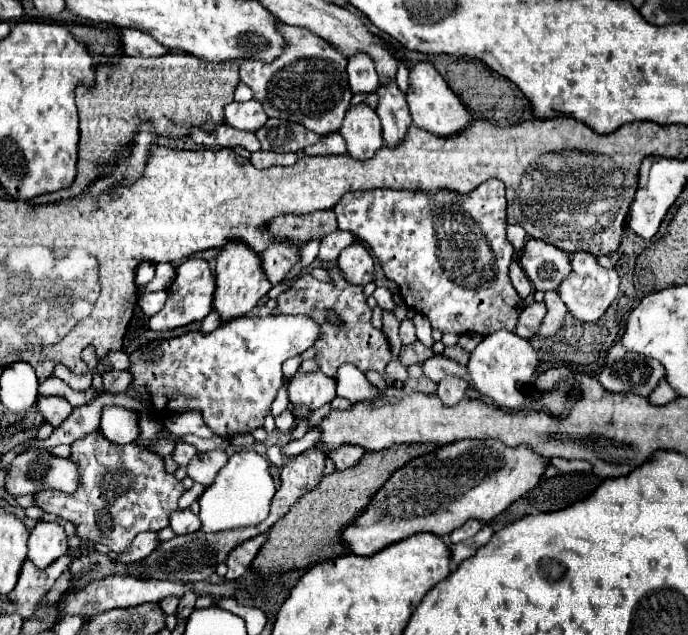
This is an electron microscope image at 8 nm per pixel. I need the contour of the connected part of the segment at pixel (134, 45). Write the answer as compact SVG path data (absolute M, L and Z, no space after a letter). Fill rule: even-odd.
M119 28L119 46L121 52L125 52L127 56L163 56L163 52L169 52L169 48L165 48L163 44L159 44L157 40L153 40L151 36L139 32L139 30L123 30Z

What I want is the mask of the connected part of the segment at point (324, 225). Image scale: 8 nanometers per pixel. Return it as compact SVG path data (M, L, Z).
M333 210L313 212L307 216L279 216L269 224L271 234L277 240L291 240L305 244L315 236L325 236L337 228L337 218Z

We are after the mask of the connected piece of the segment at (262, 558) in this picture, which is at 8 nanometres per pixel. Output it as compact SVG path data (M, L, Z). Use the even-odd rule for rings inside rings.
M401 444L393 446L381 452L365 452L363 460L355 464L355 468L347 468L343 472L333 472L323 476L319 482L319 488L313 488L305 496L297 500L295 506L279 520L267 534L267 542L261 546L259 554L253 560L253 568L265 574L273 572L285 572L289 568L309 568L313 564L319 564L329 558L337 558L341 554L341 532L347 524L353 522L353 518L363 512L369 504L369 498L373 492L377 492L383 482L407 460L421 456L425 452L431 452L437 448L435 444Z

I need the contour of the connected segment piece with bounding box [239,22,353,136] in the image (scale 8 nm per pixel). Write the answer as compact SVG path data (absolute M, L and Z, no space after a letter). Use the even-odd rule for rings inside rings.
M279 22L279 34L285 40L281 56L277 56L273 62L243 60L239 70L241 82L253 90L253 96L263 104L267 116L299 122L319 136L337 132L353 98L351 90L347 88L347 58L333 44L327 44L327 40L305 28ZM305 88L327 88L325 106L323 98L303 94Z

